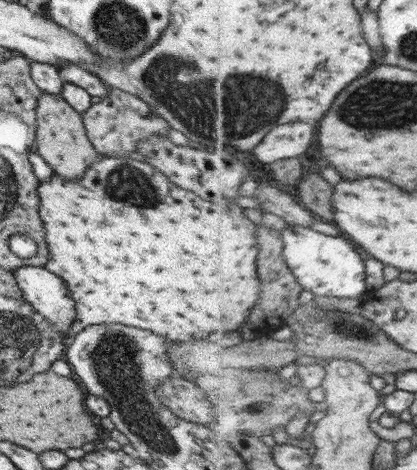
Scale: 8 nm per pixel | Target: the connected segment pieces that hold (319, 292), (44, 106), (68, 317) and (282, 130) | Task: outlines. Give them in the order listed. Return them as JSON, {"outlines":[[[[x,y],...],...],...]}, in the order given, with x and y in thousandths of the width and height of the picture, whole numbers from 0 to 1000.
{"outlines":[[[[695,479],[676,496],[686,515],[679,532],[683,553],[731,617],[758,630],[811,634],[863,634],[887,617],[880,602],[880,562],[839,511],[775,498],[731,481]]],[[[103,196],[91,209],[84,245],[89,247],[84,302],[91,306],[86,323],[120,357],[129,357],[134,370],[144,370],[163,383],[187,383],[197,370],[206,368],[216,351],[237,338],[237,323],[211,298],[197,243],[163,223],[146,200]]],[[[72,564],[36,570],[31,585],[46,615],[53,619],[58,640],[72,645],[84,662],[106,670],[146,706],[146,713],[156,719],[153,730],[163,730],[165,723],[156,711],[163,706],[177,677],[182,677],[182,664],[173,655],[173,634],[163,630],[153,596],[144,596],[134,583],[96,570],[96,566]]],[[[700,260],[676,264],[633,294],[633,306],[621,306],[604,323],[638,345],[652,349],[664,340],[705,336],[734,328],[753,306],[758,272],[743,260]]]]}

